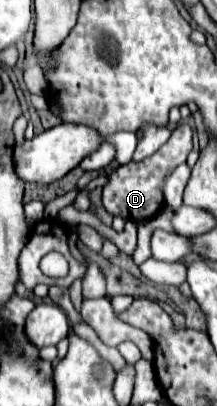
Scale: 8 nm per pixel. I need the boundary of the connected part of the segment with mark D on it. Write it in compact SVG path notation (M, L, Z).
M180 124L172 132L172 138L156 154L148 156L142 162L130 162L110 172L110 182L104 186L104 194L102 194L102 204L106 212L112 216L120 216L124 220L132 220L136 224L154 218L166 206L162 200L164 180L172 174L172 170L178 164L186 162L190 150L192 150L192 130L188 124Z

